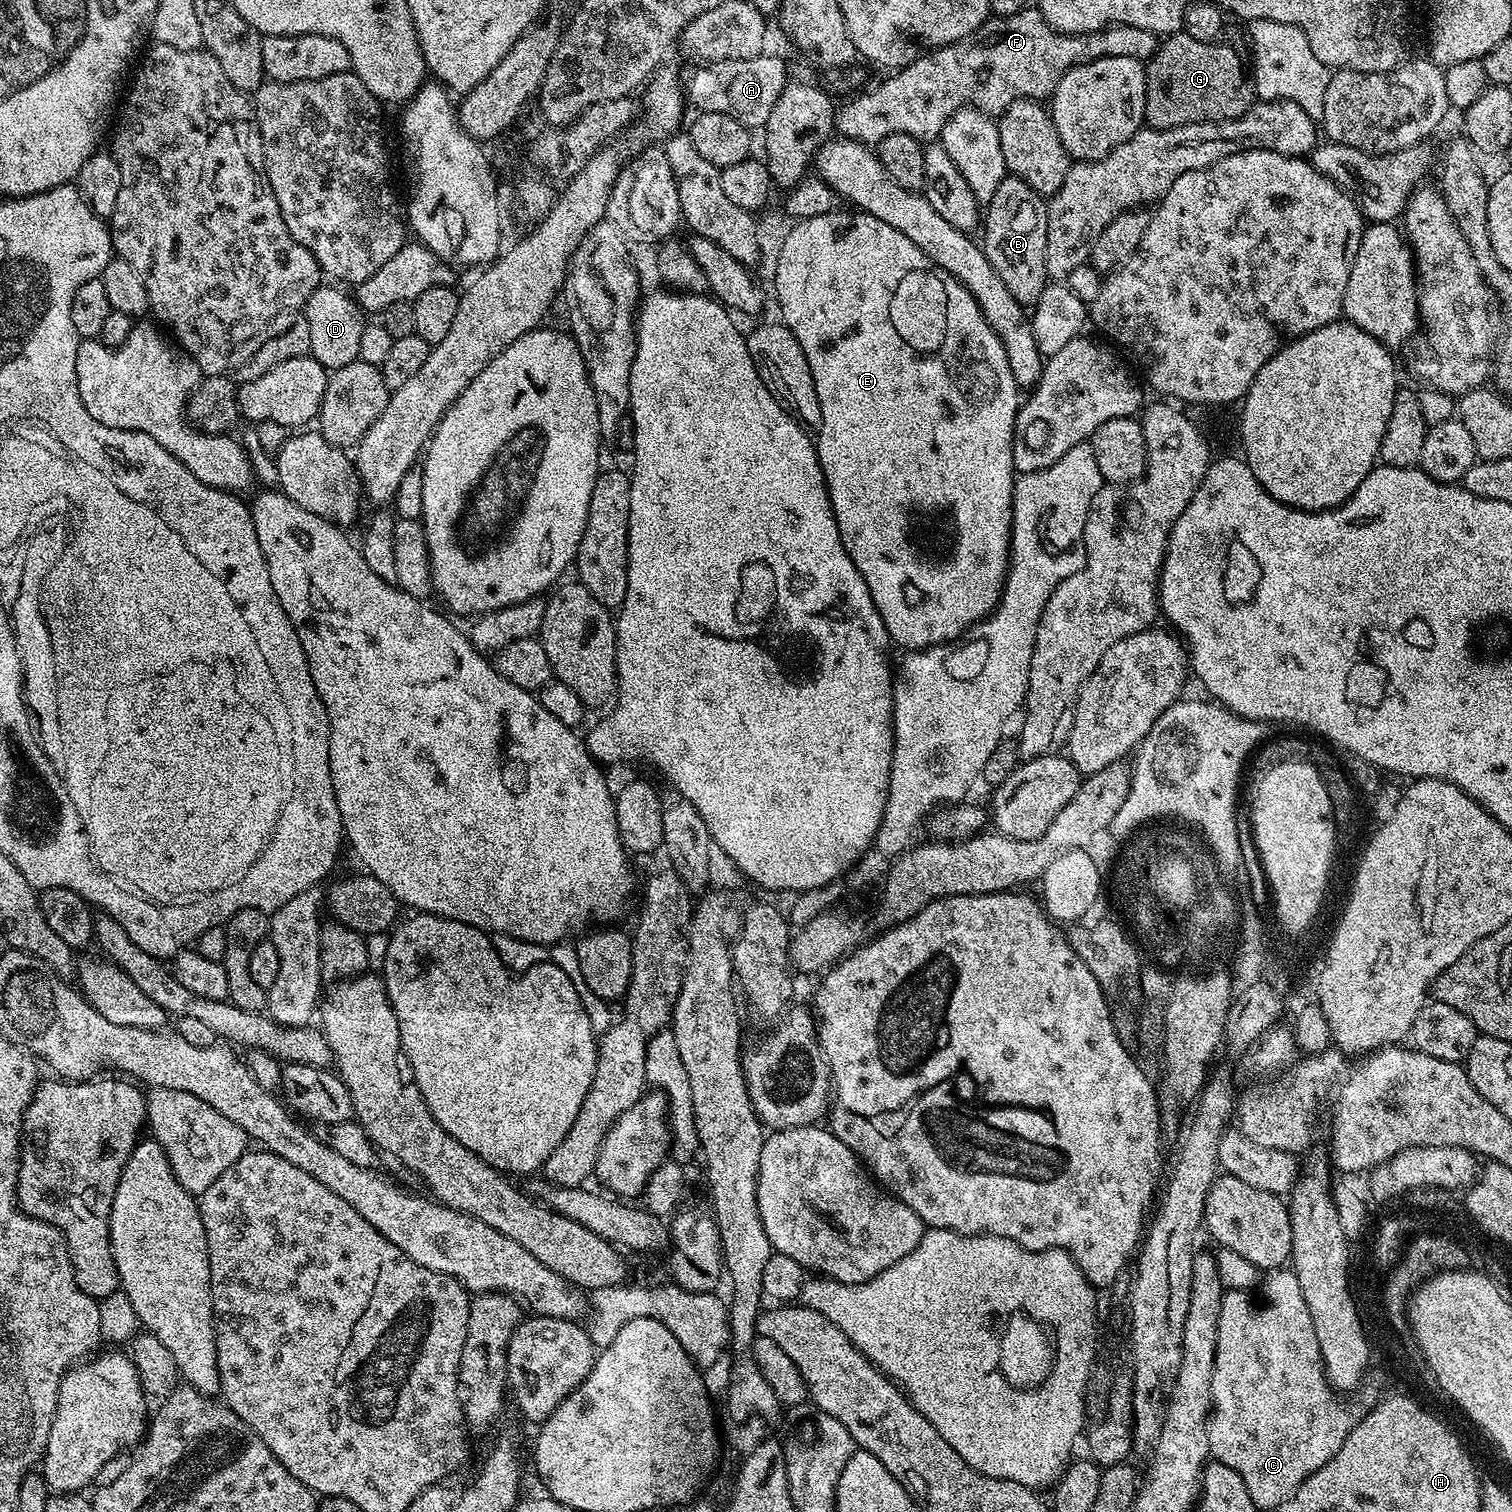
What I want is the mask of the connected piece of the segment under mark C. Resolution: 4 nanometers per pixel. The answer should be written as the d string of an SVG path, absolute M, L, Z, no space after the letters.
M1276 1270L1271 1273L1272 1276L1263 1281L1255 1290L1250 1292L1230 1292L1225 1291L1224 1301L1220 1307L1218 1314L1218 1330L1216 1331L1216 1361L1214 1362L1214 1370L1212 1371L1212 1410L1208 1418L1208 1451L1212 1460L1222 1462L1226 1466L1230 1466L1230 1470L1236 1470L1242 1476L1242 1482L1246 1482L1246 1490L1250 1490L1250 1498L1254 1498L1257 1509L1264 1510L1264 1508L1272 1508L1272 1510L1279 1509L1280 1504L1294 1494L1294 1490L1298 1490L1298 1486L1302 1486L1302 1482L1306 1478L1310 1478L1310 1474L1314 1474L1314 1470L1318 1470L1322 1466L1326 1466L1326 1462L1330 1462L1330 1458L1334 1458L1334 1454L1338 1454L1338 1450L1342 1446L1342 1442L1346 1442L1346 1438L1350 1434L1350 1430L1354 1430L1356 1421L1364 1415L1366 1411L1366 1404L1362 1401L1356 1400L1353 1404L1347 1404L1345 1397L1337 1393L1336 1389L1328 1382L1328 1375L1324 1372L1324 1363L1322 1362L1322 1354L1318 1350L1318 1334L1314 1334L1314 1322L1310 1318L1310 1310L1306 1306L1306 1298L1302 1298L1302 1290L1298 1286L1298 1278L1295 1272L1291 1270Z

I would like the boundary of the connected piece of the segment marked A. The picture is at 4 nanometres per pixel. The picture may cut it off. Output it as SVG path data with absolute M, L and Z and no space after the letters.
M761 54L754 58L742 58L741 60L714 60L705 63L692 77L686 80L686 100L693 109L714 114L730 114L730 118L738 118L750 130L763 129L764 123L770 118L770 110L774 110L774 102L782 94L782 90L788 85L790 73L780 56L768 56Z

